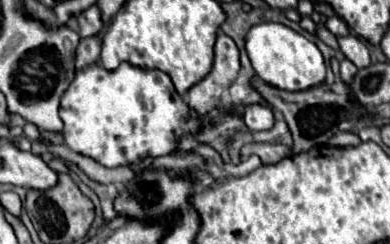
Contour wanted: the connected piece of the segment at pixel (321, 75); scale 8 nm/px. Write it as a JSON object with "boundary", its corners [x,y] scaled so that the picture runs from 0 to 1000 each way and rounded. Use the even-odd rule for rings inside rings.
{"boundary":[[[674,90],[654,98],[628,148],[628,205],[649,262],[654,303],[695,352],[721,369],[782,369],[813,352],[833,328],[833,246],[818,197],[787,164],[777,139],[746,123],[731,98]]]}

